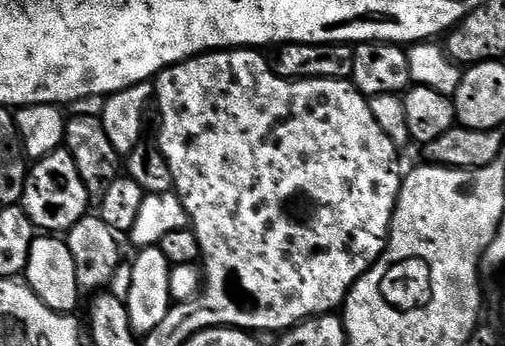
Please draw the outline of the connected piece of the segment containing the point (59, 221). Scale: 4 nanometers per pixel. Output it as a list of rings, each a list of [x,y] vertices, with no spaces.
[[[65,147],[37,158],[29,166],[20,204],[28,215],[28,219],[32,219],[35,230],[41,231],[46,235],[65,234],[77,221],[87,216],[89,209],[86,208],[90,204],[92,205],[92,198],[84,187],[84,179],[80,179],[80,171],[76,171],[76,159],[72,159],[72,155]]]

